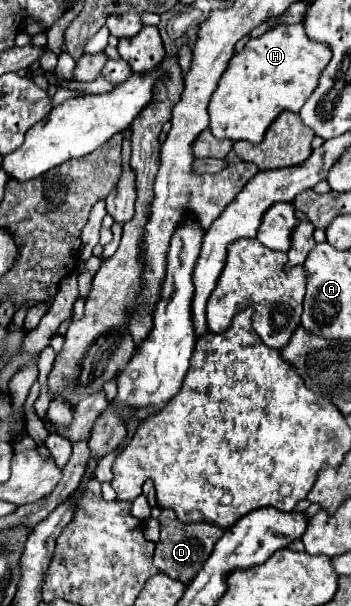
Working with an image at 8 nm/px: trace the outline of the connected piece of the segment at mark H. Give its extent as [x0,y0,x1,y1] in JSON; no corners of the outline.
[208,24,330,142]

